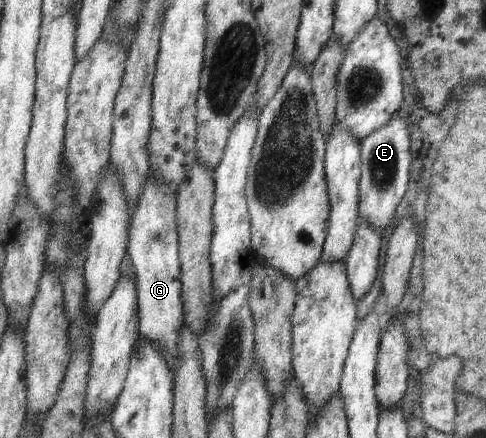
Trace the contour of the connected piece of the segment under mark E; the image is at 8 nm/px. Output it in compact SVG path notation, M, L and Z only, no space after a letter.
M396 112L382 128L360 140L359 145L361 163L357 216L380 234L381 230L391 224L395 208L410 184L409 166L412 157L407 126Z

